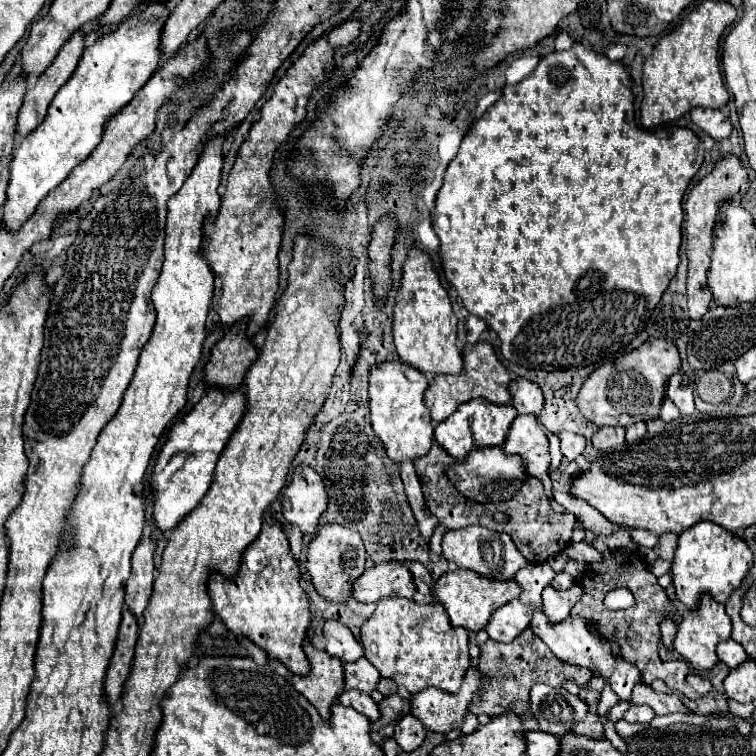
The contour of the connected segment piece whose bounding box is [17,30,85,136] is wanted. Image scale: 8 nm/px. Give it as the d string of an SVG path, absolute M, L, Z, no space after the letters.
M77 30L59 50L59 56L51 62L51 66L37 78L33 88L27 90L17 122L17 132L21 136L31 134L45 120L53 96L75 72L83 50L85 50L85 32Z

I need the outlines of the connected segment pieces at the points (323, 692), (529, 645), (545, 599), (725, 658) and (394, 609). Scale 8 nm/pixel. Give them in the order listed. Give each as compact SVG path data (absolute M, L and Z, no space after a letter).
M309 642L303 644L303 650L311 664L309 674L305 676L289 672L281 662L275 662L275 658L267 658L267 664L277 670L297 692L301 692L317 708L323 720L329 720L329 708L343 692L343 664L335 656L329 656L325 650L317 650Z
M527 628L521 636L517 636L509 644L501 644L495 640L487 640L481 644L481 662L479 662L481 672L485 672L485 680L489 680L489 688L485 688L485 696L473 696L469 702L469 712L473 714L487 714L489 718L501 716L503 712L513 712L521 716L523 720L531 720L531 710L529 710L529 690L537 682L545 682L549 686L561 686L563 680L577 680L581 686L591 678L591 672L581 666L567 666L559 662L549 648Z
M575 584L569 590L553 590L550 585L545 586L542 592L543 612L549 618L551 624L559 624L569 616L569 610L573 608L573 604L579 600L581 594L581 586Z
M725 640L721 644L717 644L717 656L721 662L725 662L729 668L737 668L737 664L749 660L747 652L733 640Z
M383 598L375 614L361 626L359 640L365 648L365 658L379 674L391 678L409 694L429 686L443 692L457 692L469 668L467 630L453 628L445 608L437 602L419 606L407 598Z

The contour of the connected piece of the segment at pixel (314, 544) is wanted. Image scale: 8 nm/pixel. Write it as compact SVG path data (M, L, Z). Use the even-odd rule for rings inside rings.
M325 524L321 526L321 530L315 534L315 538L307 546L307 572L311 572L311 582L315 590L329 602L349 600L353 582L363 574L363 570L365 570L365 546L363 546L359 532L353 532L351 528L345 528L341 524Z

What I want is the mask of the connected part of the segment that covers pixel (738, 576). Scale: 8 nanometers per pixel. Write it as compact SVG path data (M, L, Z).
M701 522L693 528L679 534L679 544L675 550L671 574L677 598L685 604L687 610L697 608L699 596L709 592L717 602L725 602L733 588L737 588L747 576L753 564L753 552L743 538L731 534L725 528L719 528L713 522Z

